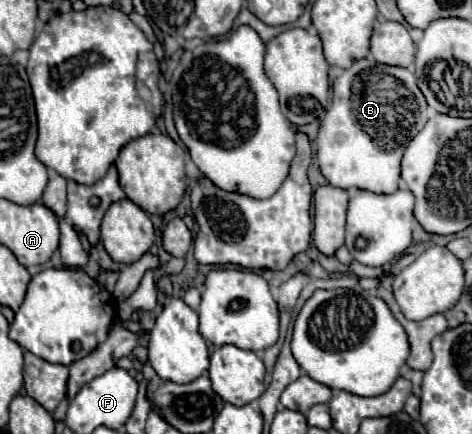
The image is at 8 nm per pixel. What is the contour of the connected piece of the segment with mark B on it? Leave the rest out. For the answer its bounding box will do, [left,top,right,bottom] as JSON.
[317,59,427,193]

